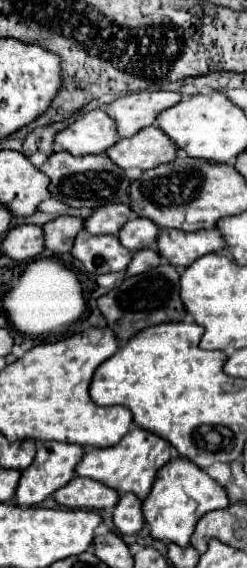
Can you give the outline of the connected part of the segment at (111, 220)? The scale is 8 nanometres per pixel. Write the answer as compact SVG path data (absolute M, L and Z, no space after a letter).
M107 204L101 206L85 220L85 230L91 234L119 234L121 226L133 216L133 210L127 204Z

